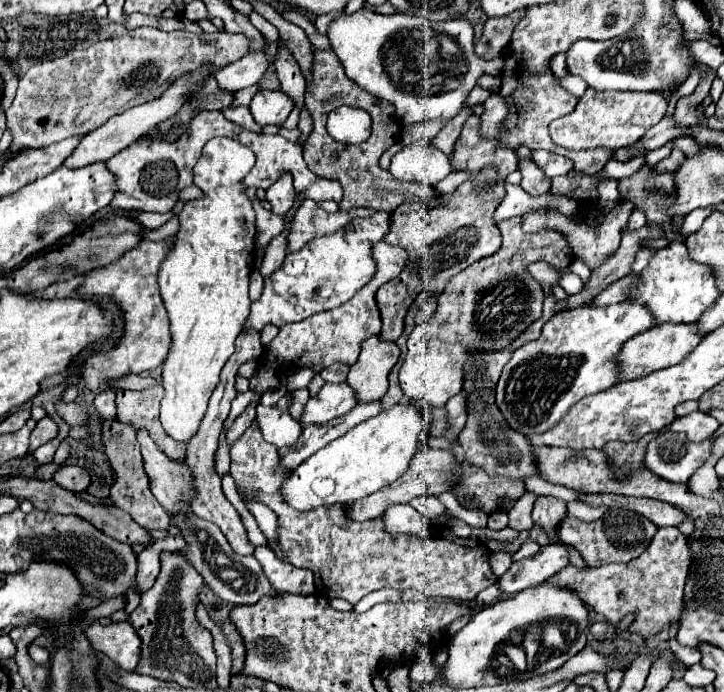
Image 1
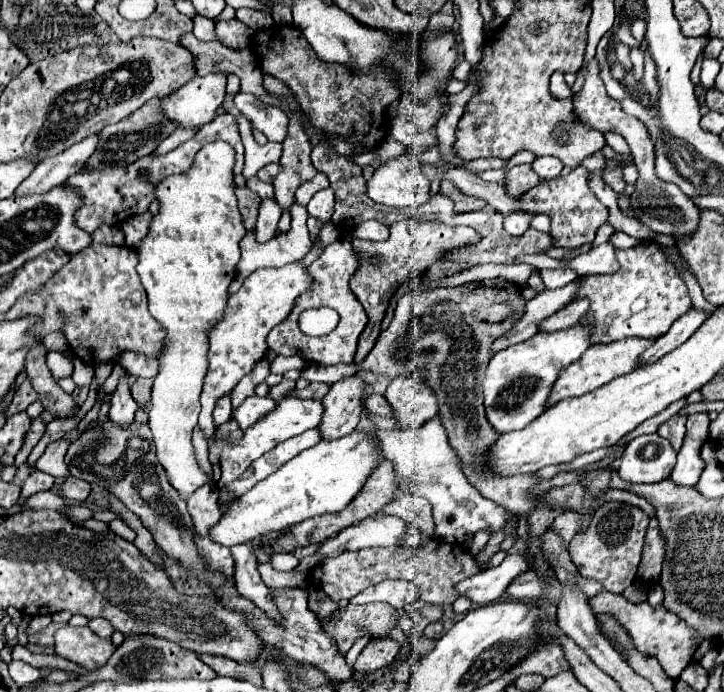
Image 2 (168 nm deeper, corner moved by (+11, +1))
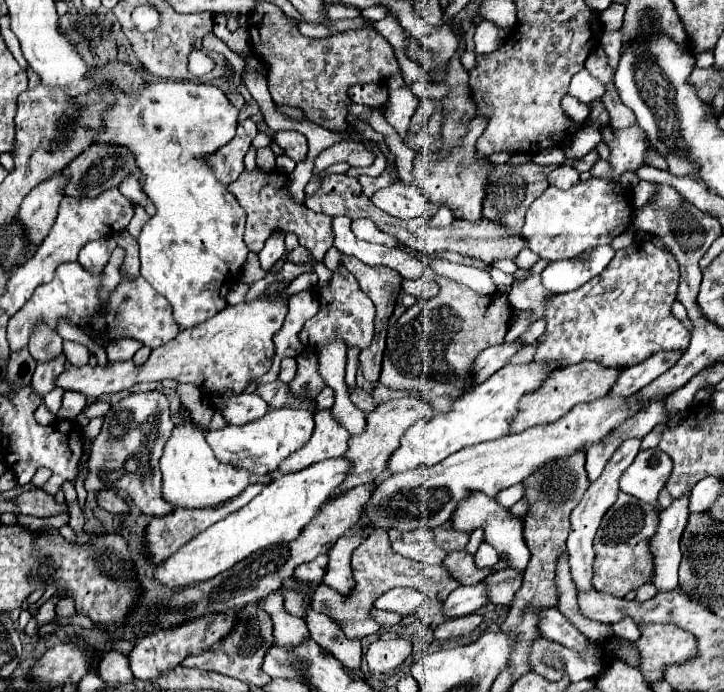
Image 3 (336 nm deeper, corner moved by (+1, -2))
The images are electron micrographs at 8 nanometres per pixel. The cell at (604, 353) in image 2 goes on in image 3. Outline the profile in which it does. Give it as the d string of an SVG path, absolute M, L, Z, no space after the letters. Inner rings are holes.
M582 361L578 365L570 365L570 369L560 369L560 371L552 371L548 375L548 379L534 389L532 393L526 393L520 403L518 403L518 413L512 419L510 425L510 433L520 433L528 427L536 427L536 425L548 425L558 421L560 417L564 417L574 405L578 403L590 403L596 401L600 397L604 397L610 387L614 385L616 377L622 373L622 369L602 369L602 365L594 365L594 361Z

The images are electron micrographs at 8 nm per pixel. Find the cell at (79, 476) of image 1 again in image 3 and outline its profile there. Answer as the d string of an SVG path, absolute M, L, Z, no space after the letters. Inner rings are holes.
M102 489L98 495L98 505L104 507L106 511L114 513L114 515L128 515L130 513L130 505L126 503L126 499L122 499L116 491L112 489Z

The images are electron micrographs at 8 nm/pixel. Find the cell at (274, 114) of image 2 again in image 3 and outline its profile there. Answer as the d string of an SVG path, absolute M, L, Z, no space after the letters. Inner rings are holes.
M278 131L274 135L274 141L284 149L284 153L300 163L306 159L306 153L308 153L308 143L306 143L306 137L302 133L296 133L296 131Z

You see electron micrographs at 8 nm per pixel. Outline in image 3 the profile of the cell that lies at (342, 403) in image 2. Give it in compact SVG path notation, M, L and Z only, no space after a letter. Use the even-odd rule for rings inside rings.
M330 409L316 411L314 421L316 421L316 427L310 441L278 465L276 469L278 475L296 473L298 469L306 469L318 461L342 457L346 453L346 441L350 439L350 433L334 421L332 411Z

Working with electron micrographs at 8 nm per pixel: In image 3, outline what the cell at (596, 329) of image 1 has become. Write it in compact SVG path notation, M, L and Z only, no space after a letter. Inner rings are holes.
M522 363L522 365L506 365L496 371L488 381L474 385L466 393L462 393L446 413L434 413L426 421L418 421L412 425L400 439L400 447L390 455L386 469L390 473L402 473L408 469L416 469L422 465L434 465L462 447L476 445L482 441L492 441L508 435L510 421L514 411L518 411L518 401L530 389L536 389L548 375L550 367L538 363Z

